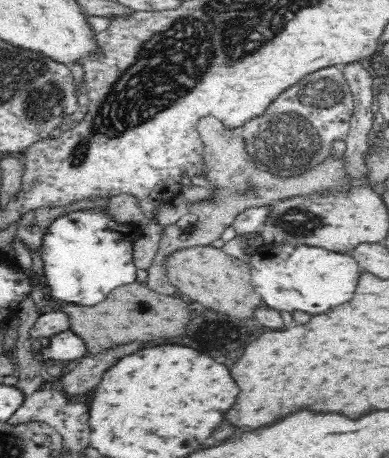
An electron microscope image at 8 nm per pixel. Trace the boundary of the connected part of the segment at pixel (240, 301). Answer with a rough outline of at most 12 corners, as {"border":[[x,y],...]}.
{"border":[[205,245],[166,262],[173,286],[237,320],[265,308],[249,263]]}

